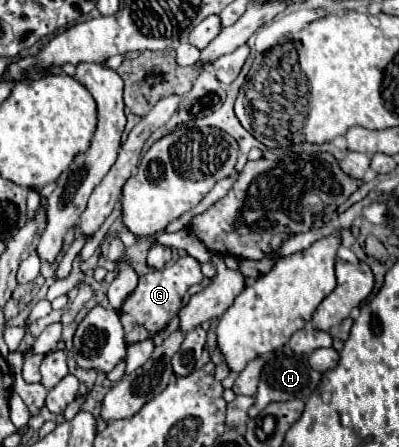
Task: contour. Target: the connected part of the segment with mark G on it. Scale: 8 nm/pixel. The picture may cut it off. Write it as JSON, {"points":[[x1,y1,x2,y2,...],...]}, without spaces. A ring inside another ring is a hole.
{"points":[[190,255,180,257,172,267,168,265,162,271,152,271,152,273,142,275,138,287,130,293,130,297,120,307,120,319,124,325,124,333,126,333,126,343,130,345,130,343,150,339,160,329,164,329,176,317,186,291,192,285,200,283,202,279,204,279,204,275,200,271,200,263]]}

